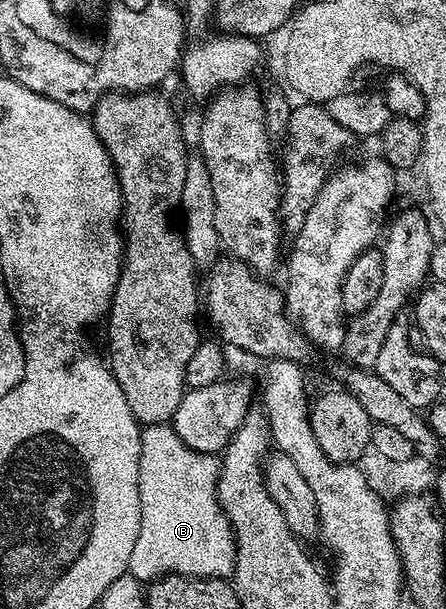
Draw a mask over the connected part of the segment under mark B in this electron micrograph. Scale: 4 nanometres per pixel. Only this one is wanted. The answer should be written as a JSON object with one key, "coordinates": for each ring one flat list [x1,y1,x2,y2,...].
{"coordinates":[[172,425,146,426,141,431,139,492,141,493,141,527,131,552,128,573,149,584,162,575,178,574,188,578,228,579,233,572,237,548,229,517,217,502,219,462,212,454,203,454,185,446]]}

